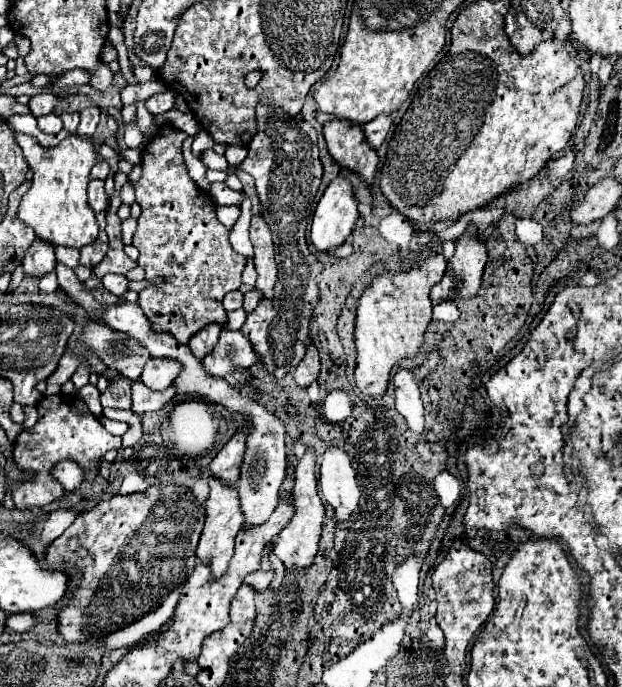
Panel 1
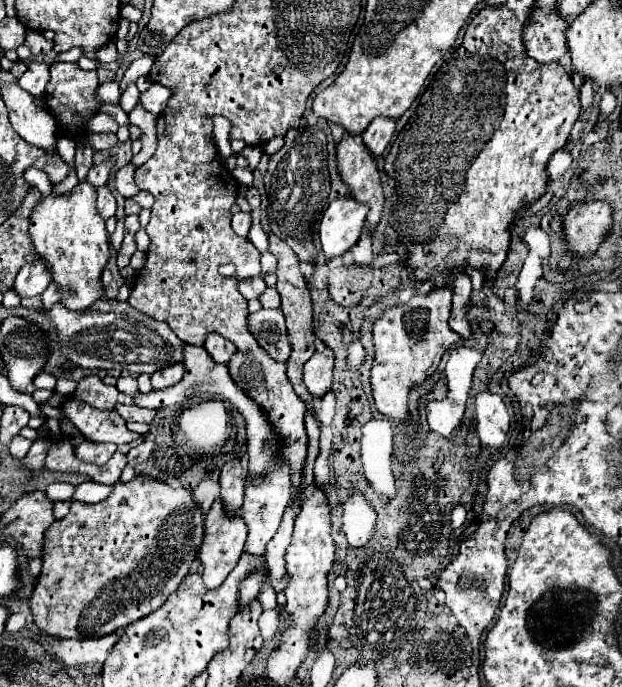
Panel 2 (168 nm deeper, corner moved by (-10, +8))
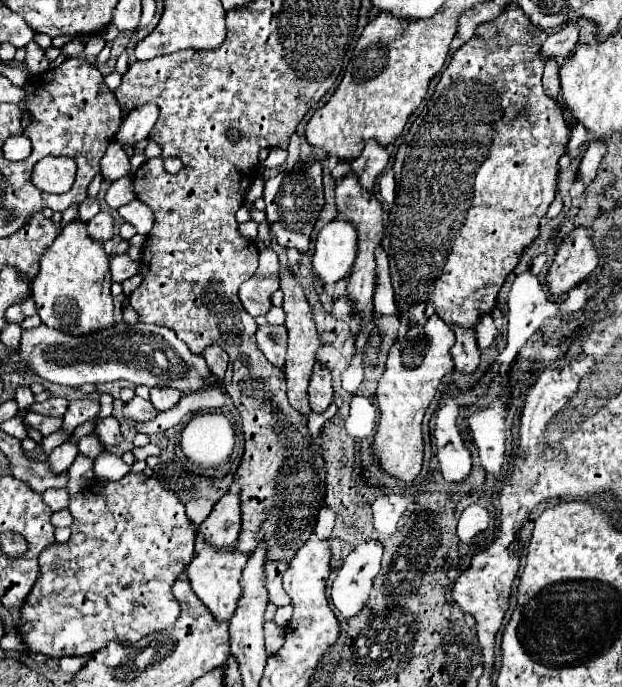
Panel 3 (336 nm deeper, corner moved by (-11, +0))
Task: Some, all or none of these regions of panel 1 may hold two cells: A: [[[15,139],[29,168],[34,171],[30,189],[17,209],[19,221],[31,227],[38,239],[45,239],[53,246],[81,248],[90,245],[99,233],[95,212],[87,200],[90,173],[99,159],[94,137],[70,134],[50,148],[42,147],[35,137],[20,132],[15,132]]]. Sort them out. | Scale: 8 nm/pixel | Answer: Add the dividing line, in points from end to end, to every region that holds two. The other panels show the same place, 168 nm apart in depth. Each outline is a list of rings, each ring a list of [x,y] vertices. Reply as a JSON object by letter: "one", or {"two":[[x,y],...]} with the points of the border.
{"A":"one"}

